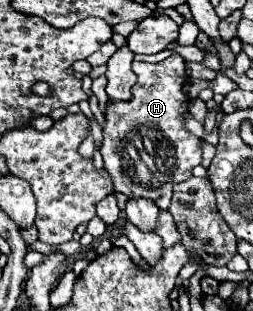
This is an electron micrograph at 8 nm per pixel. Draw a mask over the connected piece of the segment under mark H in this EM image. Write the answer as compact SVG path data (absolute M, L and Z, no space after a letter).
M174 52L158 64L134 62L132 70L138 76L132 98L128 102L108 102L106 106L104 144L100 152L116 192L122 192L130 200L148 198L166 210L172 198L172 186L188 180L192 168L202 162L202 140L184 126L190 102L184 92L184 84L188 82L186 62Z

